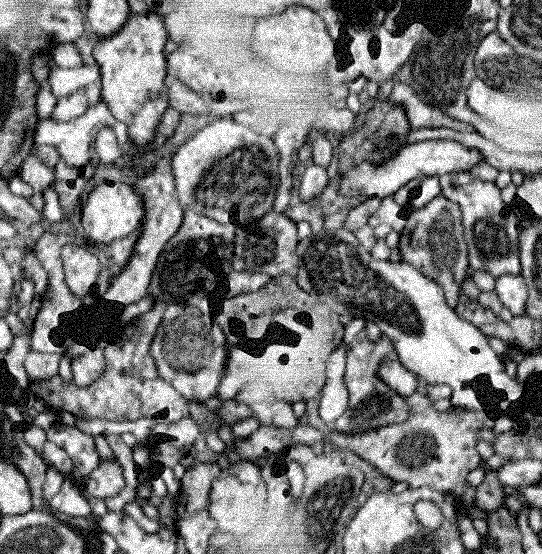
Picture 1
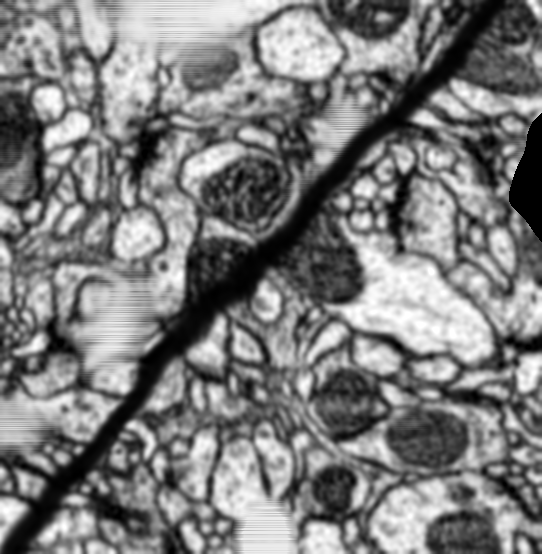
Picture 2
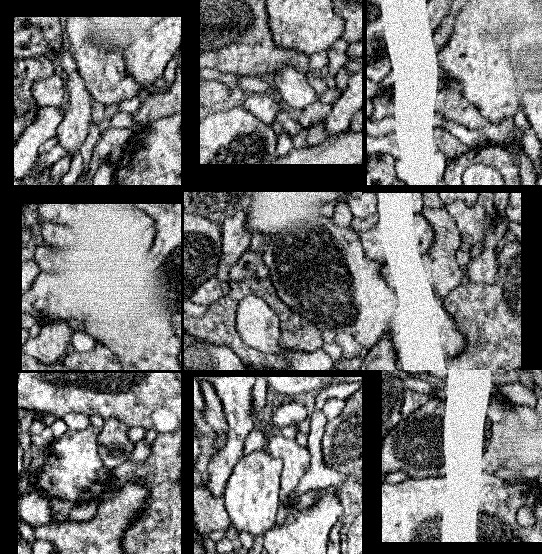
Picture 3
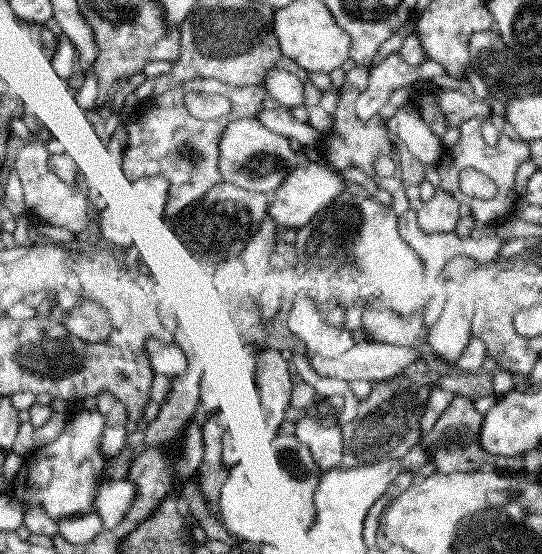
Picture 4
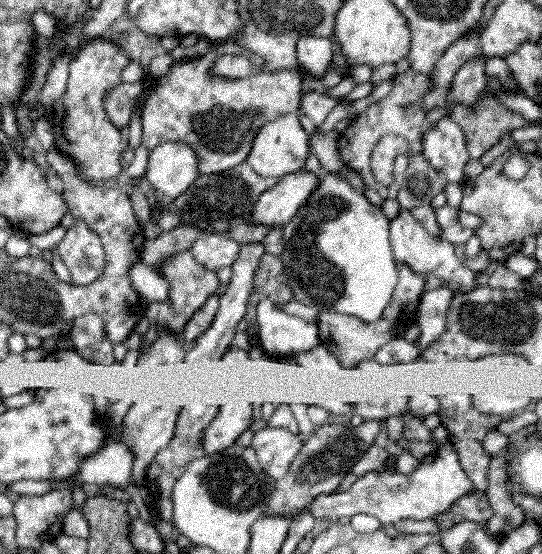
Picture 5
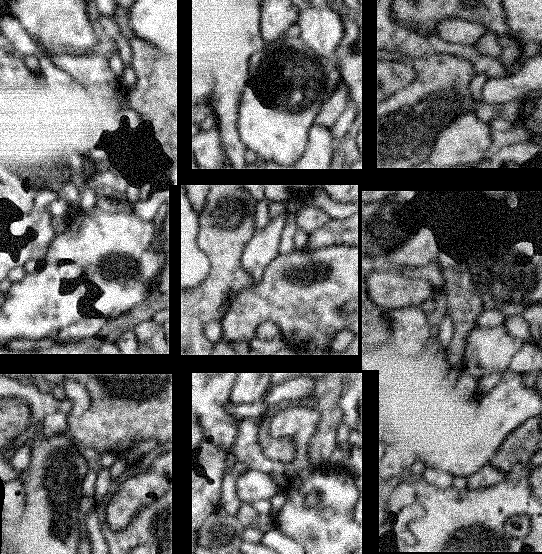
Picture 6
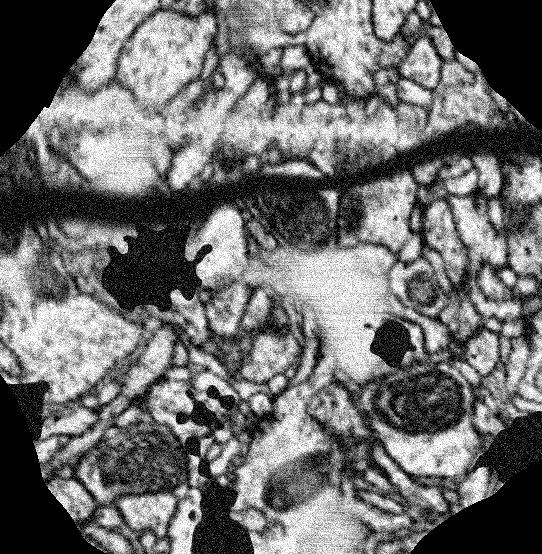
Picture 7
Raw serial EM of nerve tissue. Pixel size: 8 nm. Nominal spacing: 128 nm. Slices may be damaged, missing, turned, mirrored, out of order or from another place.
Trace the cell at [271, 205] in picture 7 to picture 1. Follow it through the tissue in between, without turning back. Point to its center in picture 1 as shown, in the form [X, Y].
[410, 308]

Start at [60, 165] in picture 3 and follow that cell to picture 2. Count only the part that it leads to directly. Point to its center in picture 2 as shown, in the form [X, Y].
[70, 194]

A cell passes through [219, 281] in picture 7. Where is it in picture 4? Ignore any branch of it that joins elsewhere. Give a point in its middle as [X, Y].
[313, 186]

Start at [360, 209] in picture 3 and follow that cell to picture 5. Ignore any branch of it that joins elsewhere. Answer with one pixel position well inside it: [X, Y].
[401, 113]

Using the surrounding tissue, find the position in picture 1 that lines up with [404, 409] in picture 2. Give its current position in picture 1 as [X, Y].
[407, 418]

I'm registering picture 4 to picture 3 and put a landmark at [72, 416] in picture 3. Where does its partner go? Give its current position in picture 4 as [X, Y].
[66, 405]

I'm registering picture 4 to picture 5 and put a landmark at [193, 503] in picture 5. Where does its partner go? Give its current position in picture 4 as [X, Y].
[243, 504]

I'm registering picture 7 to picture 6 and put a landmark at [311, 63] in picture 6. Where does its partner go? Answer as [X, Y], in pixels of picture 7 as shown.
[420, 382]

